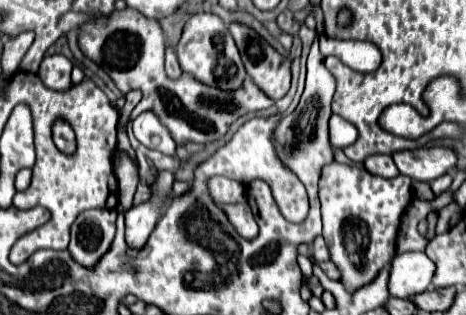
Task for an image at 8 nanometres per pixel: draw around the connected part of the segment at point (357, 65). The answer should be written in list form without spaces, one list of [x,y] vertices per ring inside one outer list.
[[[322,35],[318,43],[320,43],[320,53],[324,57],[336,55],[342,59],[342,63],[346,63],[350,69],[360,73],[372,73],[382,63],[382,55],[378,47],[368,41],[340,41]]]

